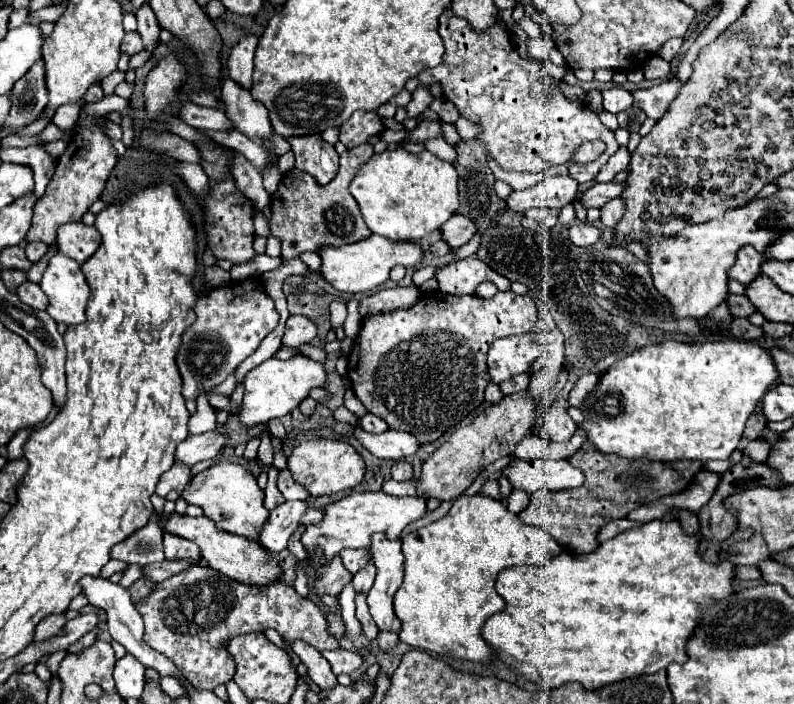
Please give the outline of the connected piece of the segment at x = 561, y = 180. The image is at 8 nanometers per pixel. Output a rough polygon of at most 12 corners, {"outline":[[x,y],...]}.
{"outline":[[544,177],[512,191],[506,205],[516,213],[532,207],[562,209],[574,201],[578,181]]}

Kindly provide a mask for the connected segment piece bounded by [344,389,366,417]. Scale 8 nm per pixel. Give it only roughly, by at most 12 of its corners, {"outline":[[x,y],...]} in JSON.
{"outline":[[346,389],[346,405],[352,413],[360,417],[366,413],[360,399],[352,389]]}

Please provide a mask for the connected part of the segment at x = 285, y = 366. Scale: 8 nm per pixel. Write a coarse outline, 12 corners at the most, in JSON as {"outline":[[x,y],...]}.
{"outline":[[306,355],[270,357],[244,379],[248,427],[292,413],[326,385]]}

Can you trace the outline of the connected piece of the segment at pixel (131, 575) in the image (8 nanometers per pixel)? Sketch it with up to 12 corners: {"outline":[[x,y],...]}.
{"outline":[[128,565],[120,585],[128,589],[142,577],[142,569]]}

